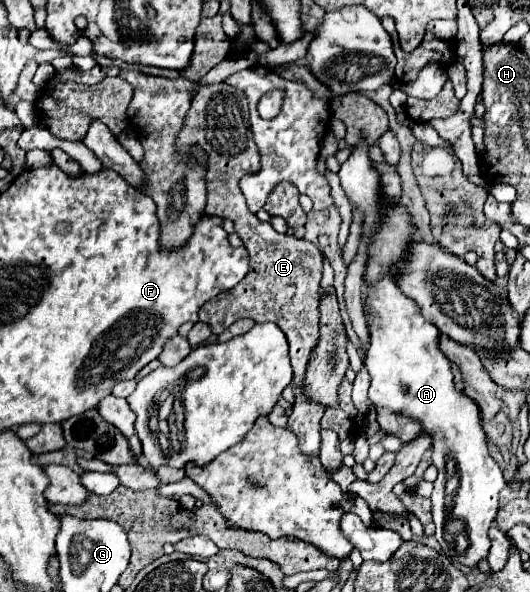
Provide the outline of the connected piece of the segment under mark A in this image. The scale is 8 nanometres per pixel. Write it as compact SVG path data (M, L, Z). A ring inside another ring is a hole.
M364 136L358 138L358 142L352 146L352 152L348 160L340 166L340 184L350 200L350 206L354 210L360 210L364 214L364 226L362 226L362 236L370 240L368 244L368 262L366 262L366 298L364 298L364 308L368 310L368 330L370 330L370 348L366 352L364 366L370 374L370 402L376 408L388 408L396 414L404 414L406 418L416 418L420 422L424 434L432 434L432 460L434 466L438 468L438 478L434 482L434 492L432 492L432 516L436 524L436 538L442 546L442 552L458 564L466 566L476 566L482 558L488 556L490 540L488 540L488 528L496 518L498 512L498 492L508 484L502 476L502 470L498 462L490 456L488 444L486 444L486 432L482 430L482 414L480 408L476 406L474 400L464 394L464 390L458 390L454 384L454 374L452 374L452 362L446 358L446 354L440 350L440 330L428 322L420 314L420 306L412 302L412 298L404 296L400 286L398 286L398 274L394 274L394 268L400 266L402 262L408 260L410 246L416 242L418 228L412 222L412 216L404 204L390 204L382 190L380 190L380 172L374 168L374 162L370 160L370 150L368 142ZM454 458L456 470L458 470L458 488L454 496L446 492L446 460ZM458 536L466 536L468 548L464 552L456 550Z

